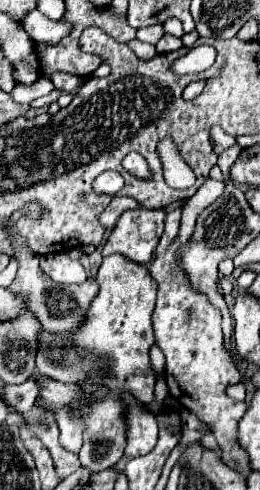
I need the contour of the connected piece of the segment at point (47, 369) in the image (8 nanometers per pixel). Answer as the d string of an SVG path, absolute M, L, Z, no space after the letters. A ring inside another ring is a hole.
M121 254L103 260L97 272L99 294L89 308L85 326L71 338L59 338L43 332L37 350L37 370L65 384L83 384L93 380L109 390L131 392L137 400L149 404L155 400L155 376L149 364L149 346L153 338L153 310L157 298L157 282L147 266L131 262Z

